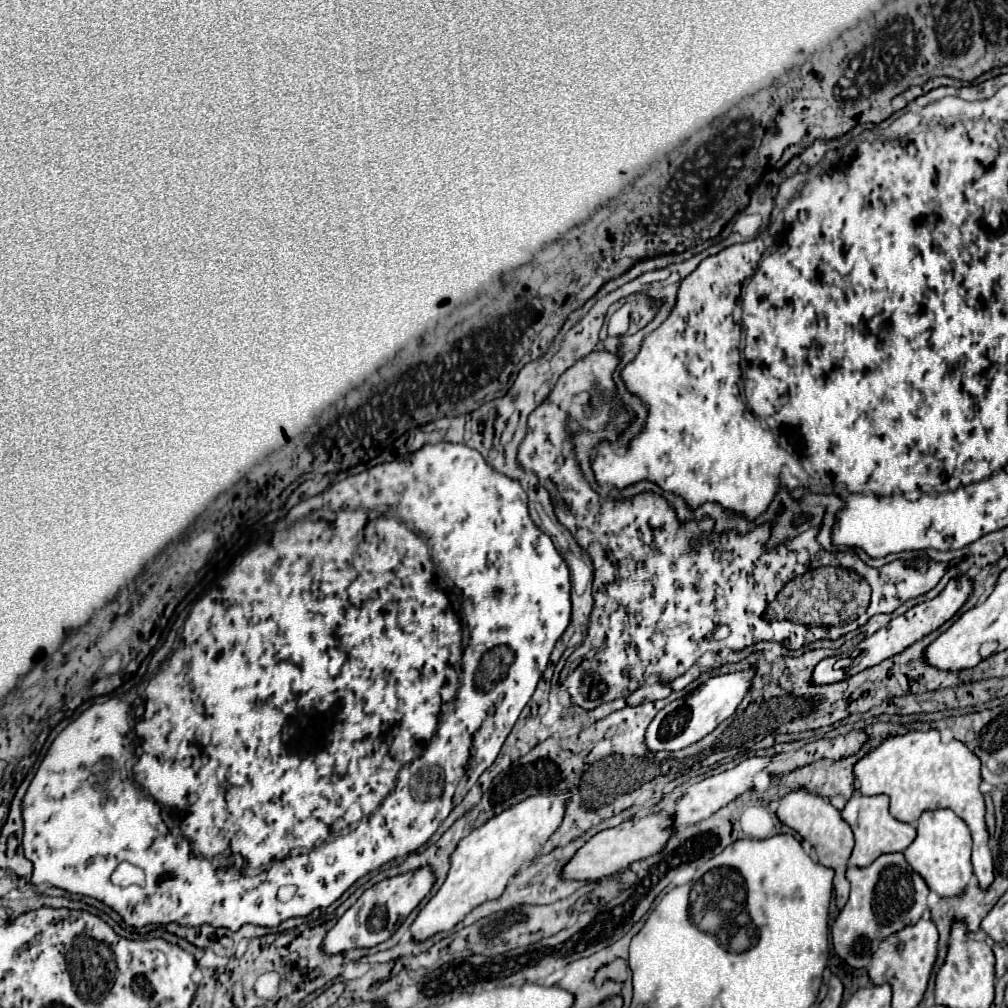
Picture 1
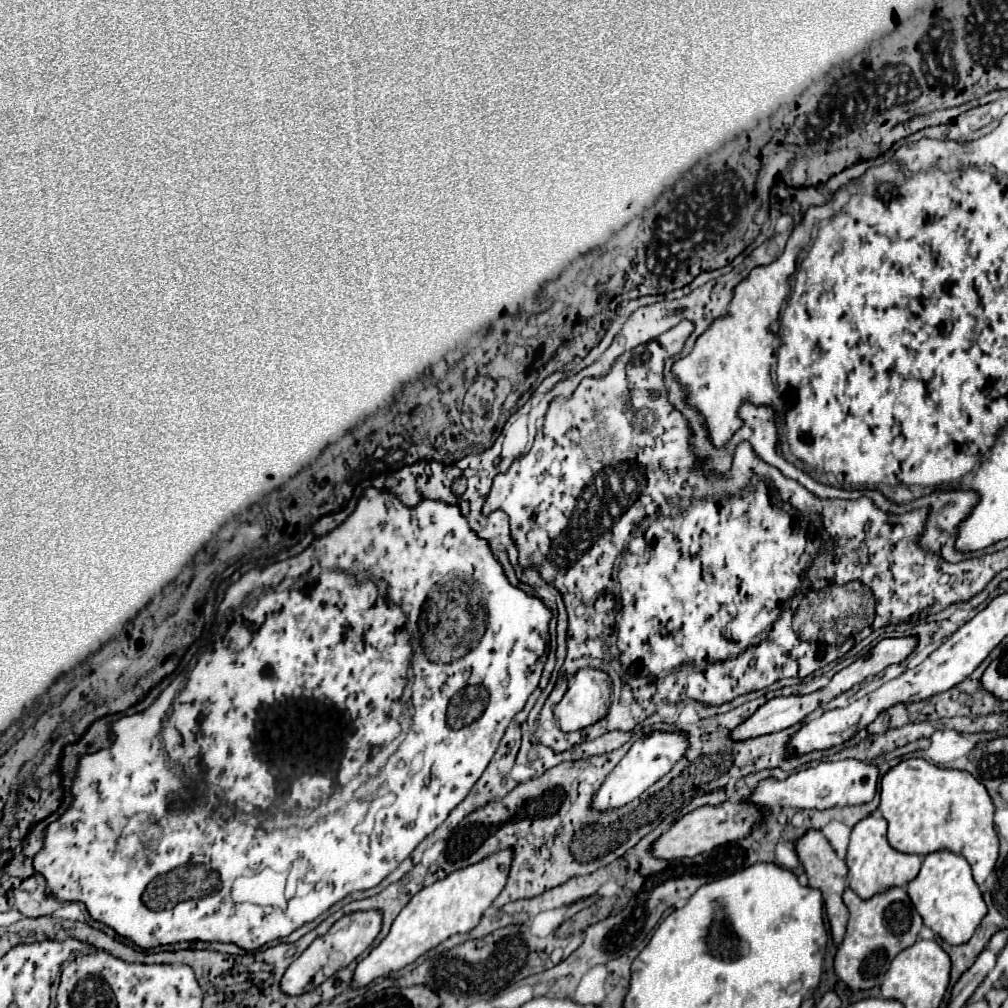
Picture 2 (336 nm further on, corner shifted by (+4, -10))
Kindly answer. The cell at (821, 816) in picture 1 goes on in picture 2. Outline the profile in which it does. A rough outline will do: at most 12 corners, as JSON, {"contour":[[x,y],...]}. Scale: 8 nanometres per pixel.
{"contour":[[820,830],[796,844],[808,886],[824,898],[834,944],[846,932],[846,862]]}

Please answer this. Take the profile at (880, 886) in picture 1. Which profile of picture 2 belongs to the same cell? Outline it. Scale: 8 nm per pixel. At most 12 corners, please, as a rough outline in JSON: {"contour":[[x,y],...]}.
{"contour":[[904,888],[844,892],[850,920],[834,958],[852,990],[878,986],[922,918]]}

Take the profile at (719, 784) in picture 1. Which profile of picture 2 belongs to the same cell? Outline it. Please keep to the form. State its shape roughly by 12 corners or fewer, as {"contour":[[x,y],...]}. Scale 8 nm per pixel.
{"contour":[[822,762],[762,780],[746,800],[770,808],[864,804],[878,766]]}

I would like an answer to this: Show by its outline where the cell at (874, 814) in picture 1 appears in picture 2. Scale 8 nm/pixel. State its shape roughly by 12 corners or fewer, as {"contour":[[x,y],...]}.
{"contour":[[860,820],[846,856],[848,886],[868,900],[916,878],[922,858],[886,840],[886,820]]}

